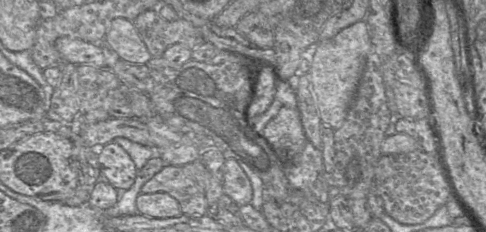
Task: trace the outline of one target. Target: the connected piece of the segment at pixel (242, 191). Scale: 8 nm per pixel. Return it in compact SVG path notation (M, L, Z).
M227 159L224 162L224 180L221 182L225 193L238 205L250 204L253 198L251 182L238 161Z

